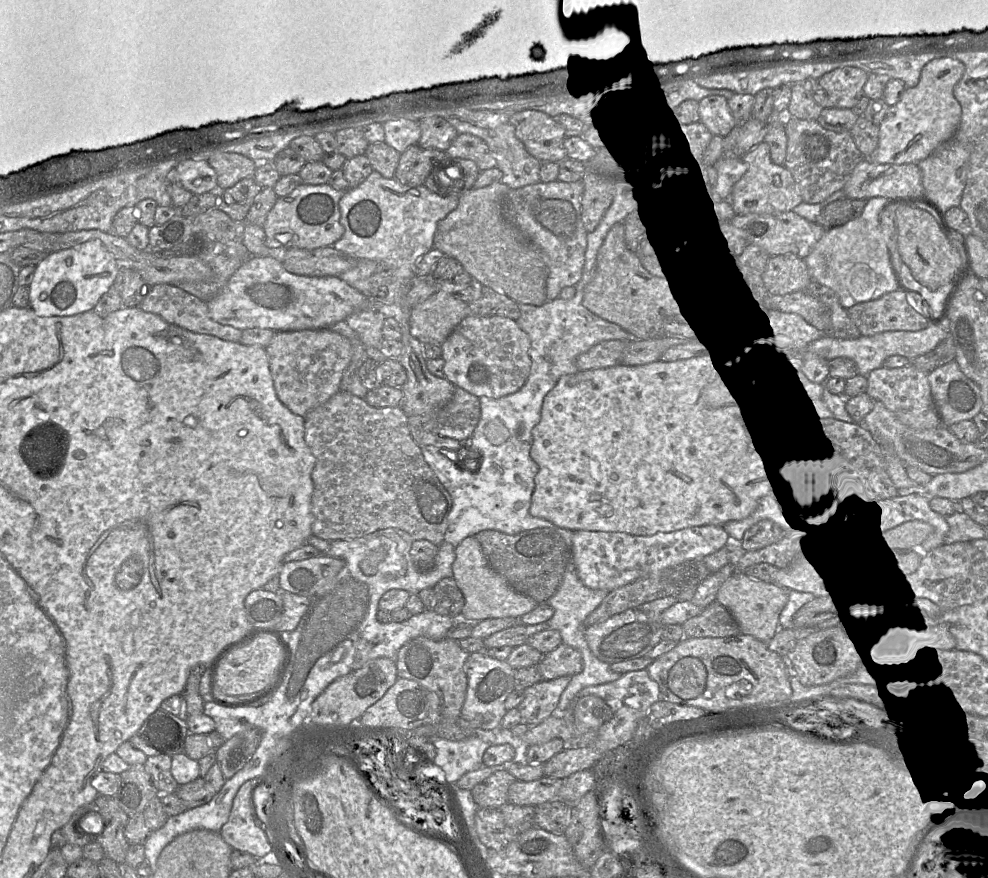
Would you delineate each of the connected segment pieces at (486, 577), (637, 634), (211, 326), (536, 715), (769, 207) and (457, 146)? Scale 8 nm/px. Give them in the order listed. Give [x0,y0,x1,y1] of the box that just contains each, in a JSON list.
[[452,536,539,621],[585,596,677,665],[139,284,242,341],[517,676,571,726],[729,142,802,214],[446,134,498,169]]

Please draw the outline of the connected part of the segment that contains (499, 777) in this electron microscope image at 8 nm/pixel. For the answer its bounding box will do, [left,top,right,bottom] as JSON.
[472,768,515,809]

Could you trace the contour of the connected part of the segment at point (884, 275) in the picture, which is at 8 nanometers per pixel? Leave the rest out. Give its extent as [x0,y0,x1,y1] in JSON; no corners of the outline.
[804,197,896,310]

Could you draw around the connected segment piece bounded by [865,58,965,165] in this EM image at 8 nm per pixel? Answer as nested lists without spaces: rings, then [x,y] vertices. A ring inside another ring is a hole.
[[[941,58],[927,63],[921,70],[917,85],[905,89],[898,103],[889,107],[886,117],[879,126],[878,146],[871,156],[865,159],[878,164],[918,164],[951,140],[961,121],[961,107],[954,97],[954,88],[964,71],[964,65],[955,59]]]

